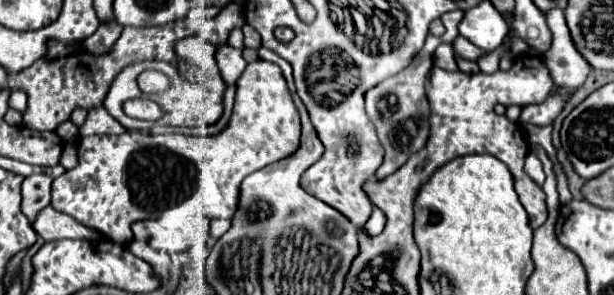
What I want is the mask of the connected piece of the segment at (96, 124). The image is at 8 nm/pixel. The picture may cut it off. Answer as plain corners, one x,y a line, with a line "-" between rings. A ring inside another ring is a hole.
95,106
89,110
89,116
79,132
81,136
95,136
95,134
125,134
129,130
121,128
121,124
117,124
117,120
113,120
113,116
105,112
105,106

